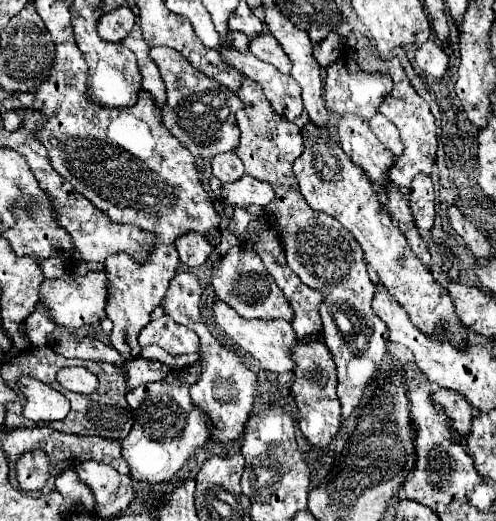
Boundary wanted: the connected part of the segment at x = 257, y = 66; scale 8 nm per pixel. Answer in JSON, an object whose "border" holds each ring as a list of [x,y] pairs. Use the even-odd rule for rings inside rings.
{"border":[[[221,45],[219,51],[229,67],[235,67],[239,73],[261,85],[267,101],[279,115],[289,121],[295,121],[301,115],[301,87],[297,87],[297,81],[291,75],[283,75],[273,65],[259,61],[255,55],[251,55],[251,51],[241,53],[231,45]]]}

